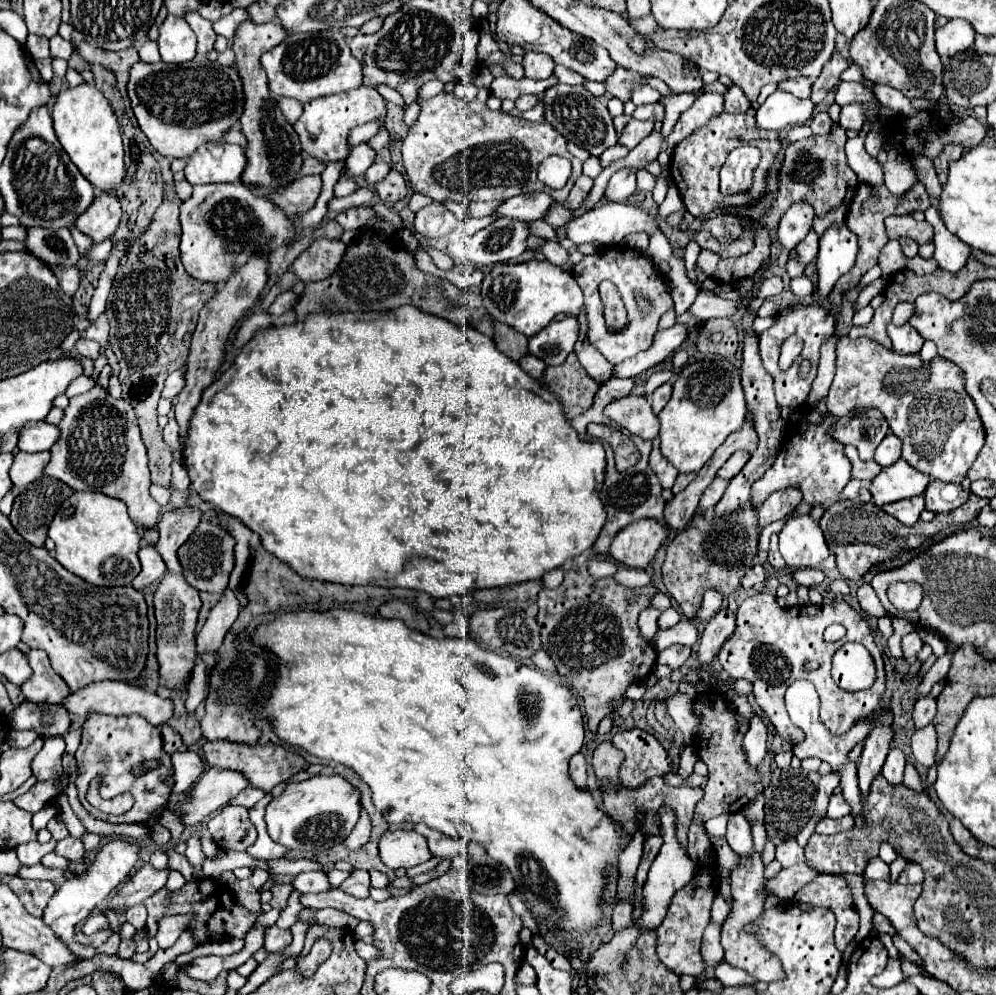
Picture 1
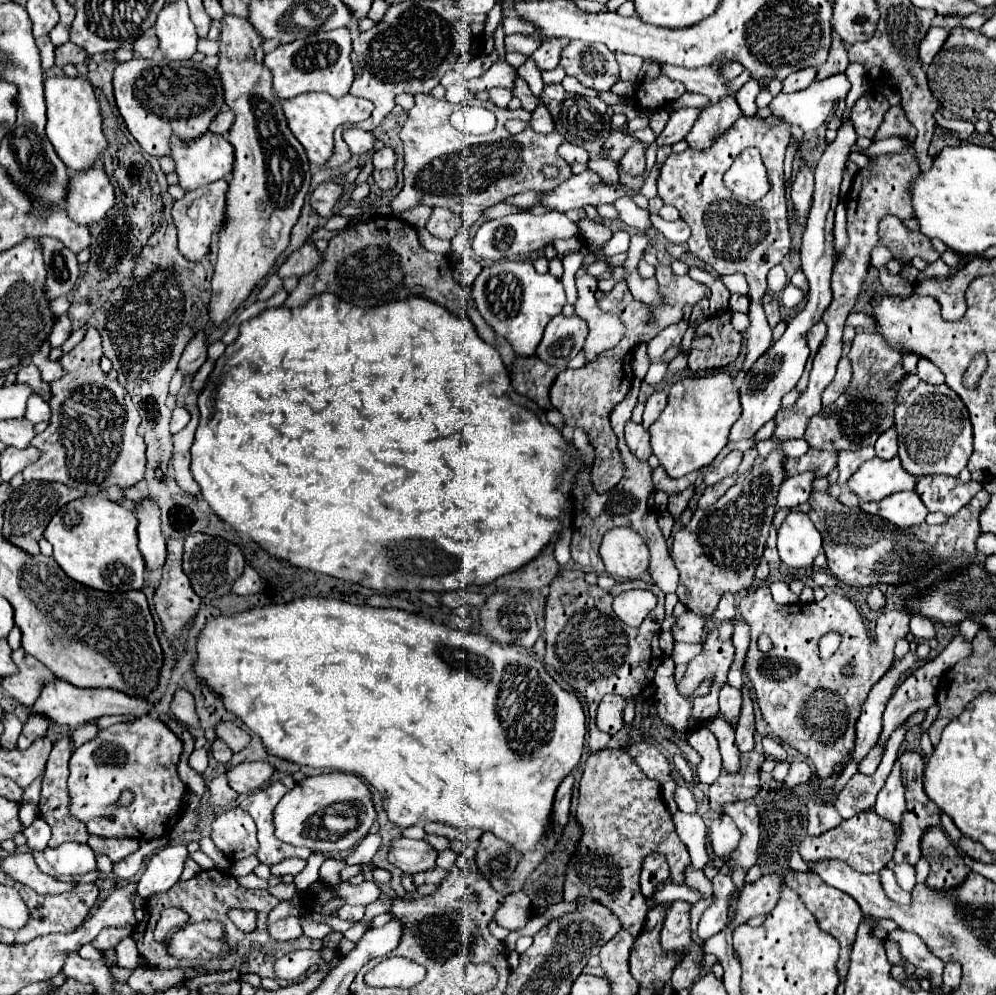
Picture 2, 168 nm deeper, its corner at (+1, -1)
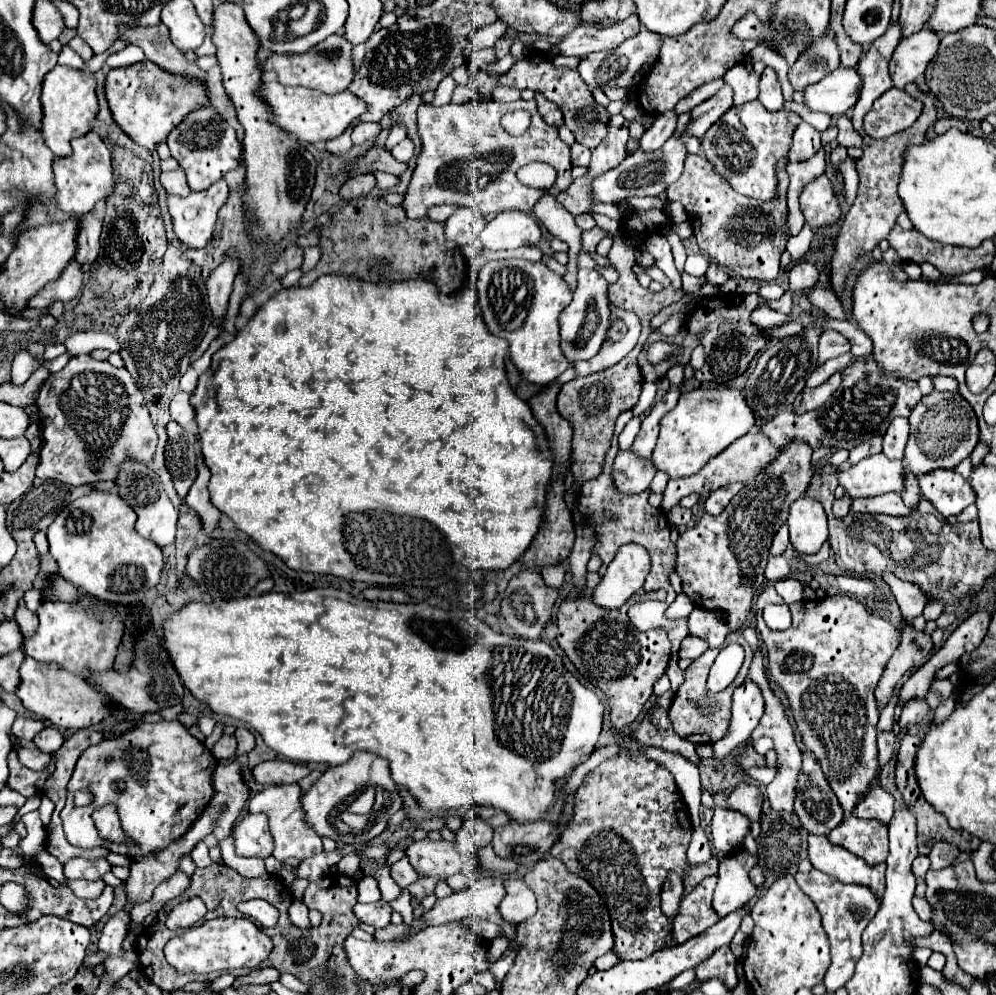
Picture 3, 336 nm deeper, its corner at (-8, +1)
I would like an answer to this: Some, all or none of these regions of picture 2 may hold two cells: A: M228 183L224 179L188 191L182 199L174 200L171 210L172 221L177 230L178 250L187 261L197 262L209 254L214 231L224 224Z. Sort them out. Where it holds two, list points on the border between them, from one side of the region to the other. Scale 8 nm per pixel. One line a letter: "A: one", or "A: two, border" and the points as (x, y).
A: one

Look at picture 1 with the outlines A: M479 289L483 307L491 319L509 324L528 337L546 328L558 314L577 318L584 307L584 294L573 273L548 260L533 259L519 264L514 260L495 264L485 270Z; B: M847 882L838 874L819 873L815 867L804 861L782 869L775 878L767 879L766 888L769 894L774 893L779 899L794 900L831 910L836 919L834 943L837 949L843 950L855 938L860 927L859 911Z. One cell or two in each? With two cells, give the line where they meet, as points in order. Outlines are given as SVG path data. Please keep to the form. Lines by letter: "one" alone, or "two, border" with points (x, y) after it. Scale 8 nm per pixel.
A: one
B: two, border (820, 873), (803, 885), (793, 895), (793, 899)

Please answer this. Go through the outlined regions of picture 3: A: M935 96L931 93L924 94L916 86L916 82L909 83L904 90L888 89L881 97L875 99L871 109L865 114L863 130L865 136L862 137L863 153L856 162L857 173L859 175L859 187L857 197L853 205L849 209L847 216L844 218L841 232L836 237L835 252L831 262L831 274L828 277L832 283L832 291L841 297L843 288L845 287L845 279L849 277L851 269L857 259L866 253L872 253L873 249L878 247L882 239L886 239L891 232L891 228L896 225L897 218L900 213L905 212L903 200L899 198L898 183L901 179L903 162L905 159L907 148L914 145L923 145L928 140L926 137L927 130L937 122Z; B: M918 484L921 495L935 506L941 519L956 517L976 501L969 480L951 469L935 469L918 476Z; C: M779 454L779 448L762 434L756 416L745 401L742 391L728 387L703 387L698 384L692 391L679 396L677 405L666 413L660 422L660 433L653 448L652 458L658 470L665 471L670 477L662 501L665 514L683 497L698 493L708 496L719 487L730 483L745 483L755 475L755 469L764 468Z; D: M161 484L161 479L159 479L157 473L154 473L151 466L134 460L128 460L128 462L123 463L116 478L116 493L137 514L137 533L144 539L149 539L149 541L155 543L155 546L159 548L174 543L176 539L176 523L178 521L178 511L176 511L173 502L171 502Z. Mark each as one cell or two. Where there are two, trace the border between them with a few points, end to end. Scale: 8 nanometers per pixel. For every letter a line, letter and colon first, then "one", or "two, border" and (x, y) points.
A: two, border (903, 90), (922, 105), (917, 118), (907, 128), (883, 138), (874, 138), (866, 135)
B: one
C: two, border (757, 425), (754, 425), (736, 439), (696, 473), (670, 479)
D: one

